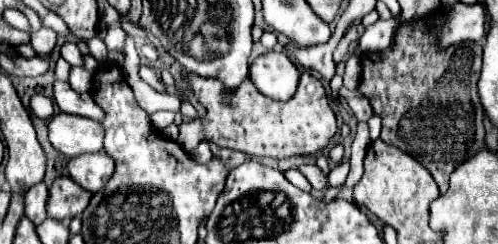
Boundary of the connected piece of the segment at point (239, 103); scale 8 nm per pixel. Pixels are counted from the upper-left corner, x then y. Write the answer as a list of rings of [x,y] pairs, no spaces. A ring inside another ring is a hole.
[[[181,71],[183,81],[187,83],[189,91],[197,97],[197,101],[207,109],[204,119],[183,122],[179,127],[177,143],[188,153],[192,152],[198,143],[212,141],[219,147],[231,147],[243,151],[247,155],[261,155],[261,157],[293,157],[293,155],[313,155],[323,151],[331,137],[337,133],[335,113],[329,107],[325,89],[321,81],[313,73],[301,73],[299,87],[293,99],[281,103],[275,99],[265,99],[251,83],[245,79],[237,91],[233,91],[231,99],[225,99],[225,89],[217,79],[205,79],[201,75],[193,75],[191,71]]]

